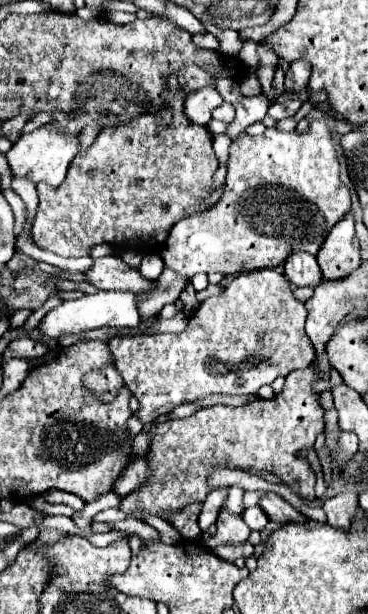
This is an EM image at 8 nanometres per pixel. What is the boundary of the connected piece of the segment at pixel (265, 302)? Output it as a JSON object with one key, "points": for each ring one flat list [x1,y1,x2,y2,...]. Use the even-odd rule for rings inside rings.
{"points":[[265,268,239,274,223,296,205,298,181,334,117,336,109,340,109,348,127,388,141,404,135,416,143,424,149,424,179,404,195,402,209,394,257,394,263,384,271,384,277,376,307,368,315,360,315,348,305,334,305,318,307,310,293,298,289,280,283,274]]}

